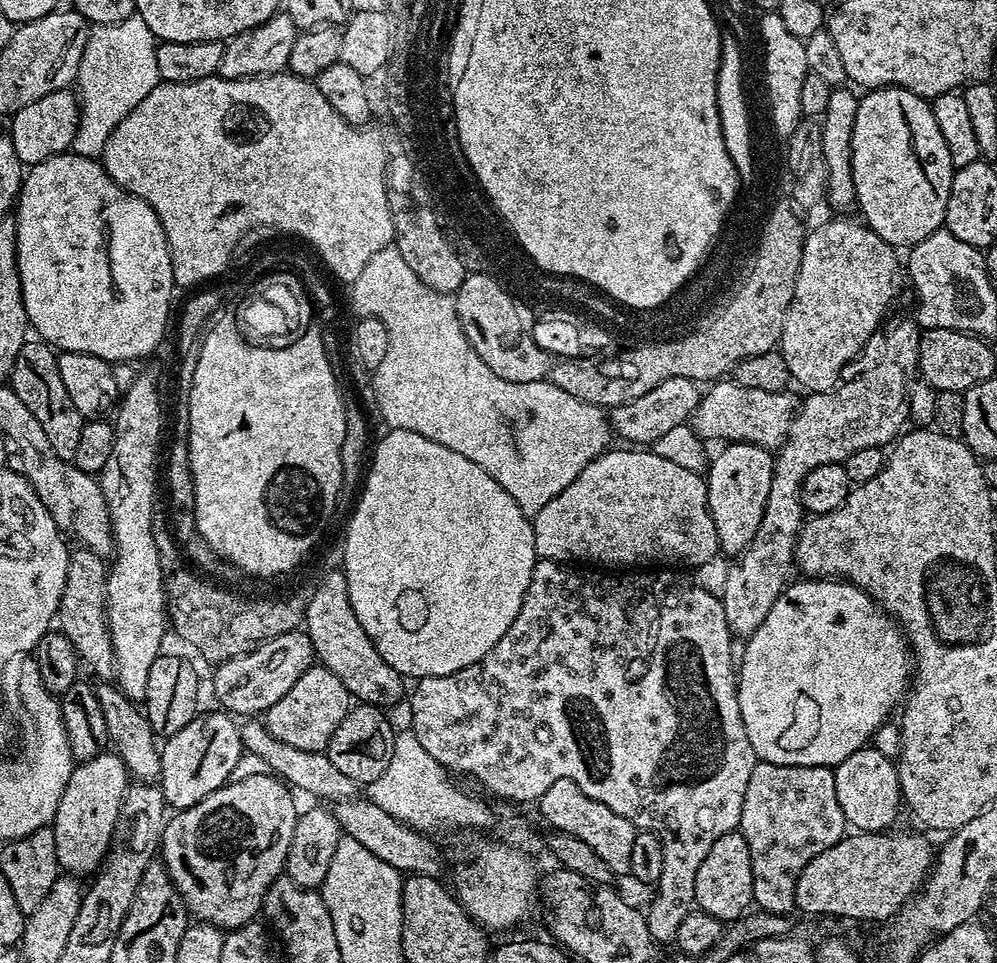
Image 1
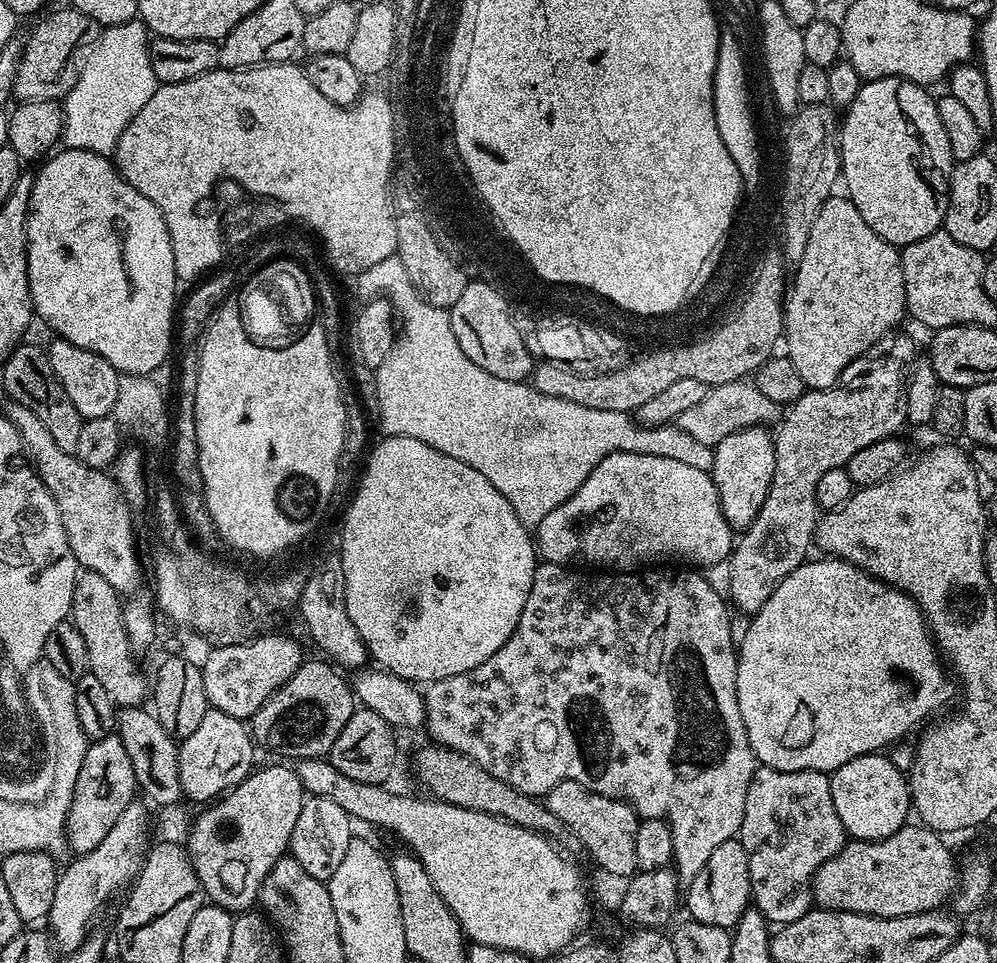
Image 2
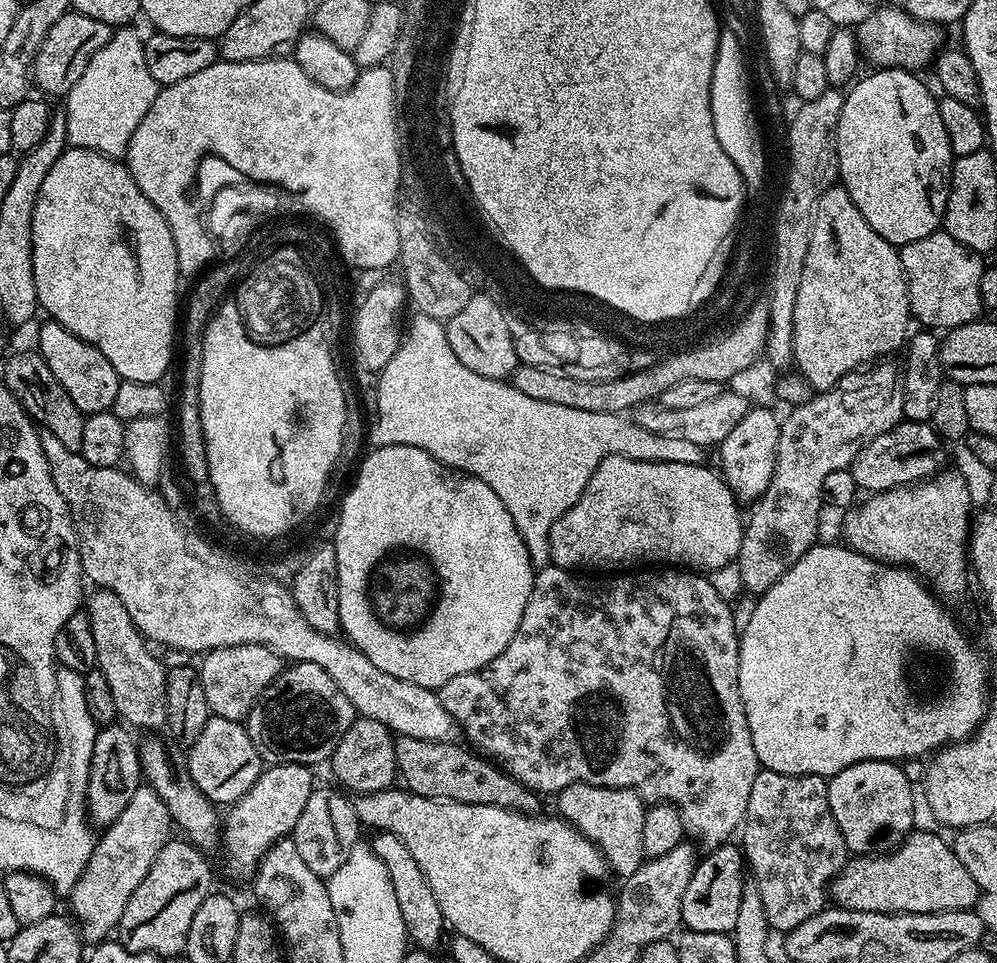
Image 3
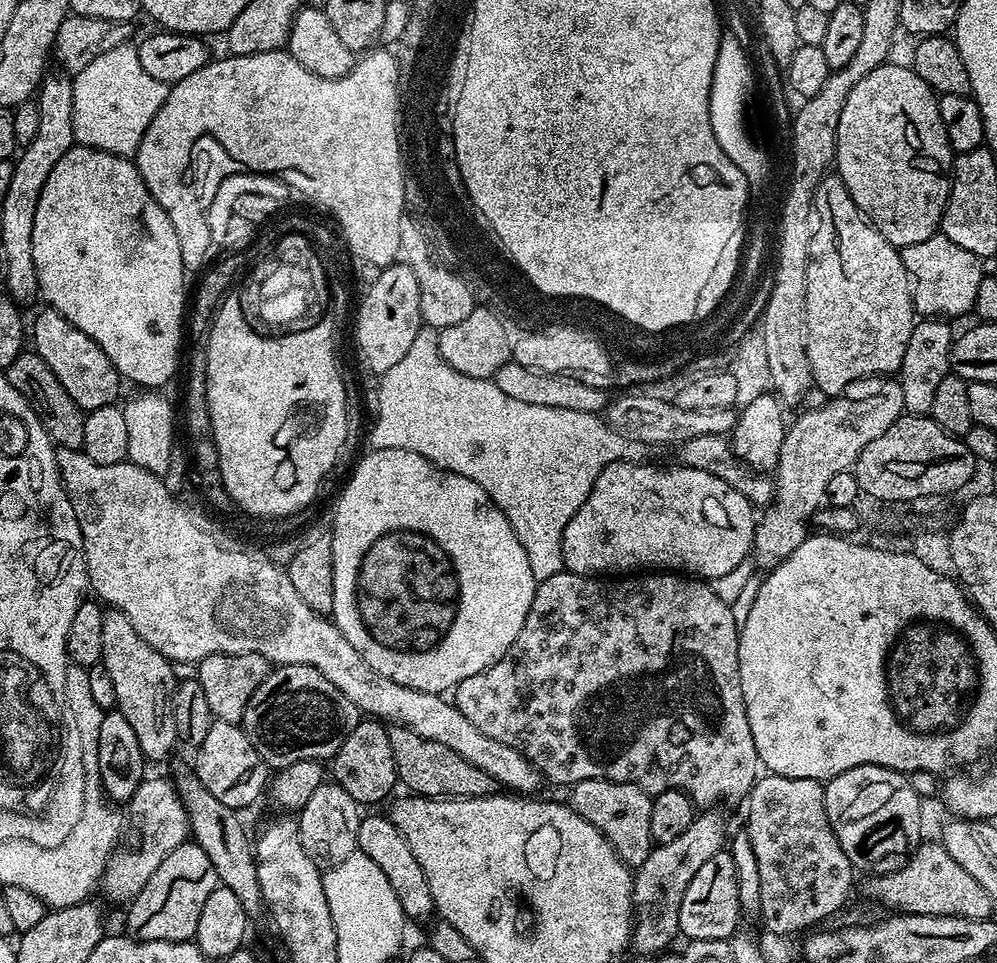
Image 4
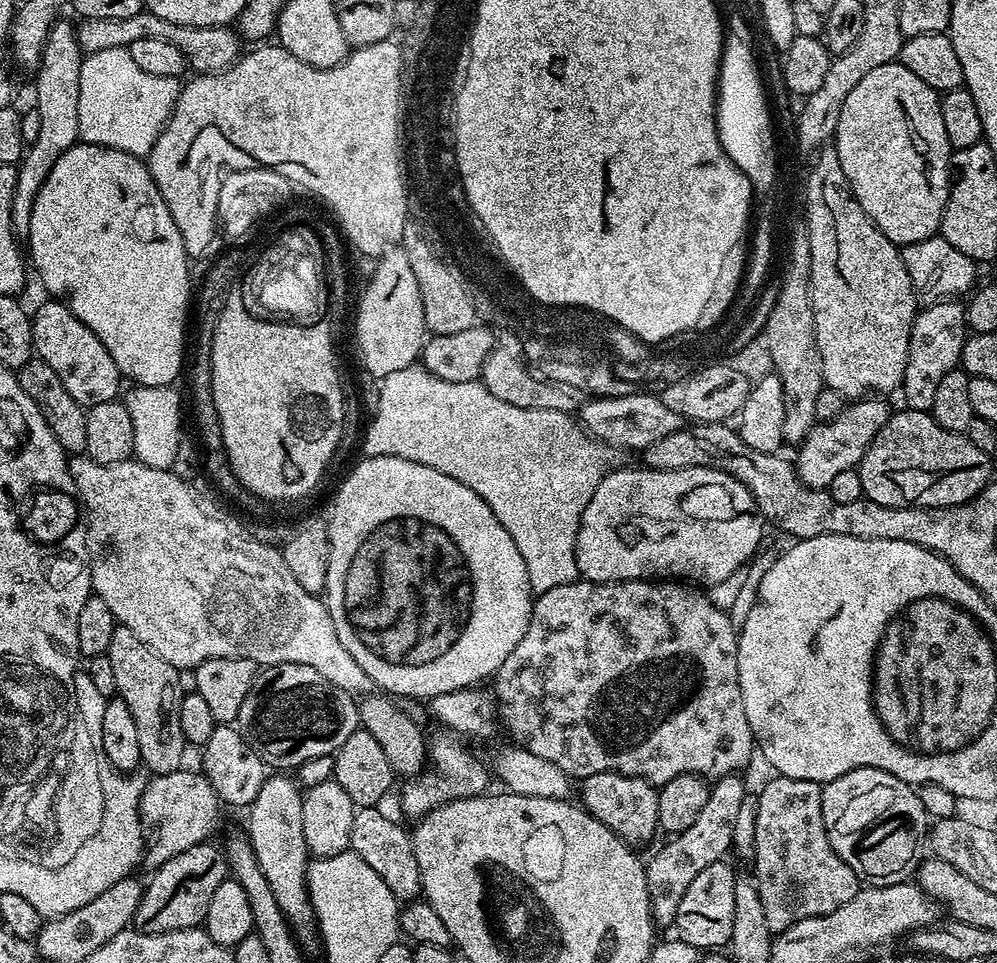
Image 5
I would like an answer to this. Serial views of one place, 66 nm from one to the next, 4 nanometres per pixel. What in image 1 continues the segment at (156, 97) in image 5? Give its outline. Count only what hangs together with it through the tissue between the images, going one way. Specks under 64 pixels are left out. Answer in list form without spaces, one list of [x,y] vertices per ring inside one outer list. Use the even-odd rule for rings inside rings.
[[[135,14],[122,22],[95,25],[89,31],[74,81],[78,89],[80,121],[71,151],[79,156],[103,157],[106,138],[114,134],[114,126],[118,126],[118,122],[122,122],[154,86],[162,83],[158,74],[157,43],[150,26]]]

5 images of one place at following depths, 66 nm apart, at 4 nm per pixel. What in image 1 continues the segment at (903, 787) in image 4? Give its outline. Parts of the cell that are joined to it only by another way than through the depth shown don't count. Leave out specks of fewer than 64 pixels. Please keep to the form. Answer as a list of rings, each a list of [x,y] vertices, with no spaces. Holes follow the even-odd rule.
[[[865,746],[854,750],[850,758],[846,758],[841,764],[836,765],[836,777],[834,786],[838,786],[838,806],[842,806],[842,814],[845,821],[858,832],[883,832],[891,829],[896,820],[900,808],[902,812],[902,797],[900,794],[900,773],[897,765],[886,754],[878,754],[878,750],[871,746]]]

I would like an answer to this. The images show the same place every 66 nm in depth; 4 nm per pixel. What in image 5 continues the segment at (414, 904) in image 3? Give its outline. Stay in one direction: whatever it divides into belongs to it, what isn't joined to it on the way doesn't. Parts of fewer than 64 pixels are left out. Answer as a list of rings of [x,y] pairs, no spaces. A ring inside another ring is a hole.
[[[379,807],[356,809],[354,826],[350,830],[351,851],[356,852],[358,858],[362,858],[362,862],[366,862],[366,866],[370,866],[370,870],[374,870],[374,874],[378,874],[382,878],[382,882],[386,882],[386,886],[390,886],[390,894],[394,894],[397,901],[411,902],[417,899],[422,892],[418,858],[414,858],[412,837],[407,827],[404,829],[398,821],[391,820],[386,813],[380,811],[381,809]]]

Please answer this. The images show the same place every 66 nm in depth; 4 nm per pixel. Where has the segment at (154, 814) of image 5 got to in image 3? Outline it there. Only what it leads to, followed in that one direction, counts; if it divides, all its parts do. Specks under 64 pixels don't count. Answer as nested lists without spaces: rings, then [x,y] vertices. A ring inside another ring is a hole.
[[[141,786],[134,790],[134,798],[126,802],[126,810],[122,810],[116,821],[101,832],[104,833],[99,833],[86,870],[70,893],[71,915],[78,921],[83,939],[91,942],[103,941],[107,937],[104,935],[119,925],[122,910],[126,910],[126,902],[130,902],[130,894],[138,890],[142,878],[146,878],[146,870],[154,866],[158,850],[162,850],[173,835],[174,821],[166,810],[166,802],[158,798],[156,791]]]

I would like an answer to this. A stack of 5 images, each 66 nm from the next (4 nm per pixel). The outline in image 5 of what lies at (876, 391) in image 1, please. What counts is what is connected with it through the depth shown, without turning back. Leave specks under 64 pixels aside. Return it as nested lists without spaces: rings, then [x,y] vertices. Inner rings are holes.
[[[860,398],[849,403],[843,411],[833,417],[817,423],[816,427],[808,432],[808,437],[801,440],[795,449],[794,467],[798,478],[808,488],[827,489],[828,483],[842,470],[850,470],[859,465],[866,454],[870,442],[882,430],[888,421],[890,407],[884,398]]]

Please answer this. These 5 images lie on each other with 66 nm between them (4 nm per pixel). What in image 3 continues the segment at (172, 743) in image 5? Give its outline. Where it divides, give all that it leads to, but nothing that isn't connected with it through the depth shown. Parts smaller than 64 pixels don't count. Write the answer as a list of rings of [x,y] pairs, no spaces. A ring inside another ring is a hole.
[[[96,588],[87,593],[86,611],[90,618],[90,631],[94,633],[96,668],[106,678],[110,694],[114,694],[117,717],[133,729],[163,729],[168,719],[168,672],[160,665],[159,658],[151,652],[153,649],[138,626],[134,626],[126,606],[122,606],[122,598],[105,588]]]

